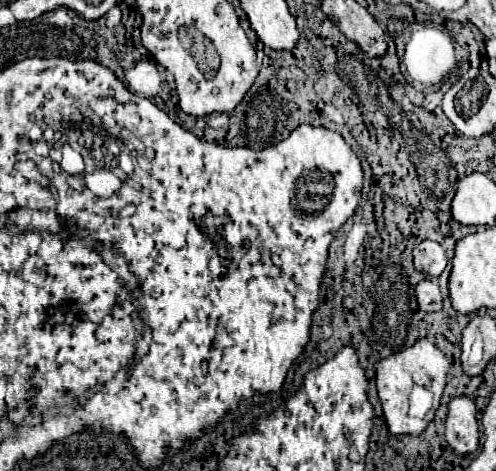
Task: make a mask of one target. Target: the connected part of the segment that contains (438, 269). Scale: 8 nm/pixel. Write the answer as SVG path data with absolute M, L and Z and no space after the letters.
M423 240L413 248L413 260L415 260L415 270L423 272L425 276L439 276L447 266L445 250L431 240Z

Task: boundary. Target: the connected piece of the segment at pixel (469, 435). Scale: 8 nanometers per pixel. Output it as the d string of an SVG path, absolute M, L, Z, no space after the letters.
M455 396L449 402L449 414L447 414L447 428L445 428L445 440L457 454L469 454L475 452L479 446L479 424L477 424L477 408L475 400L471 396Z

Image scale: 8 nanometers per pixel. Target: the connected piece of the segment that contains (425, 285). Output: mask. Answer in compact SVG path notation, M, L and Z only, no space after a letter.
M425 278L423 282L417 284L415 288L415 294L417 294L417 302L419 302L419 308L423 312L439 312L441 310L441 290L439 290L439 284L435 278Z

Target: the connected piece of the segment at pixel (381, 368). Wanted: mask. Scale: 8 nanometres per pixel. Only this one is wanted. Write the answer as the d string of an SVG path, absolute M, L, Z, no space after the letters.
M427 338L417 340L411 348L395 352L377 364L377 394L391 434L419 436L427 428L435 416L435 410L439 408L447 372L447 356Z

